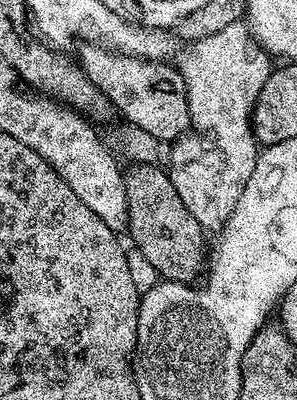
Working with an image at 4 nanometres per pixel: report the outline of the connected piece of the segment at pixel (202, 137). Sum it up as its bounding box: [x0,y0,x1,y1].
[167,19,275,230]

